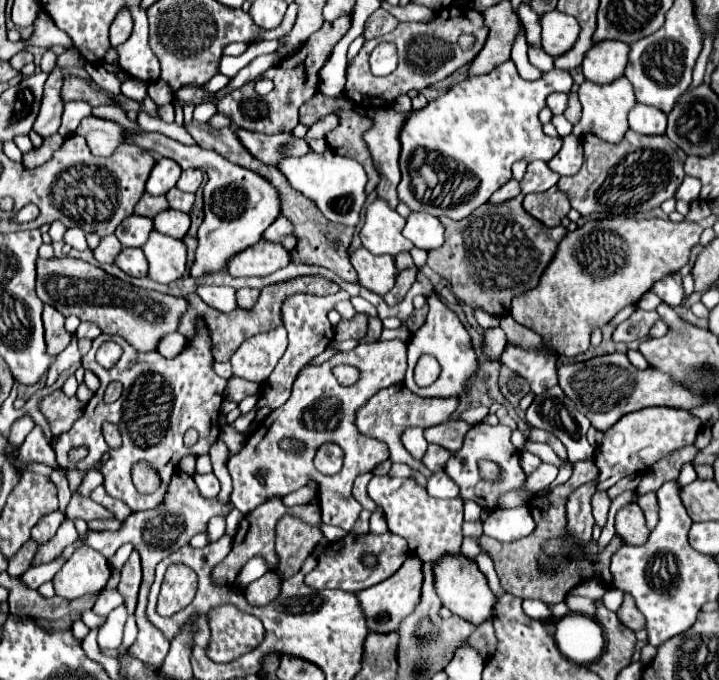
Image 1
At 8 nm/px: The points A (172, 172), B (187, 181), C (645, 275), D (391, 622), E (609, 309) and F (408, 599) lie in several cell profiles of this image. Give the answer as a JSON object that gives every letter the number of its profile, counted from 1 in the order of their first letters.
{"A":1,"B":2,"C":3,"D":4,"E":3,"F":4}

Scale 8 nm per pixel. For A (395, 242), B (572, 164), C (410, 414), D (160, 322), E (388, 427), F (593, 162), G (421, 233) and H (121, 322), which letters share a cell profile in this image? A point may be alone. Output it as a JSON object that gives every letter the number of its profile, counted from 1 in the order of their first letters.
{"A":1,"B":2,"C":3,"D":4,"E":3,"F":5,"G":6,"H":4}

